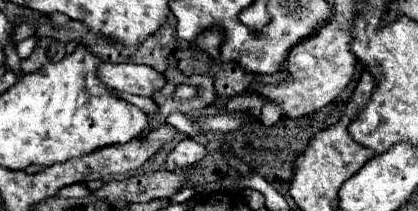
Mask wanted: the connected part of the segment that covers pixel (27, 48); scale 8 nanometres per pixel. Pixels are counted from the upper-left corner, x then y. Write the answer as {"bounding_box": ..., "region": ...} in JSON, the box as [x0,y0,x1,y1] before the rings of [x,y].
{"bounding_box":[16,36,37,60],"region":[[[31,36],[16,45],[17,55],[21,60],[27,59],[29,55],[33,52],[34,46],[37,43],[37,38]]]}

